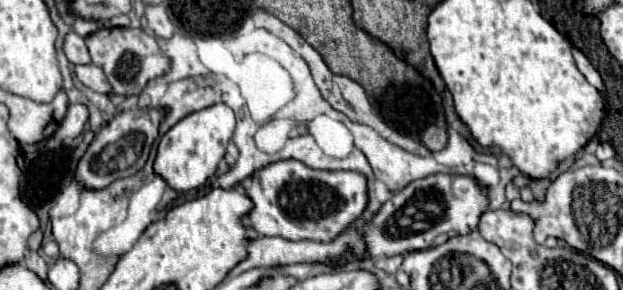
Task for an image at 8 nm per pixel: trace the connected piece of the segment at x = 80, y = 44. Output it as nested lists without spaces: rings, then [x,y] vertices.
[[[70,32],[64,38],[64,52],[66,52],[66,58],[74,66],[78,66],[78,64],[90,64],[90,54],[86,52],[86,42],[76,32]]]

